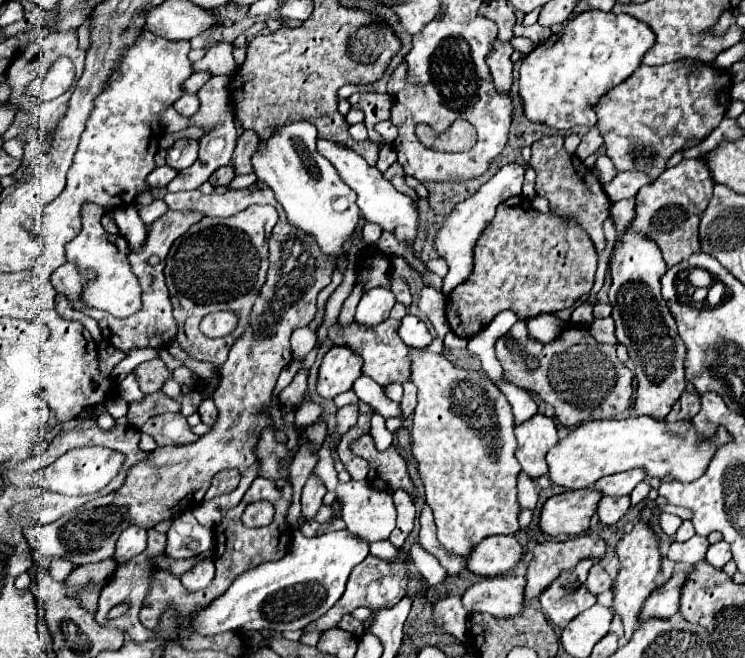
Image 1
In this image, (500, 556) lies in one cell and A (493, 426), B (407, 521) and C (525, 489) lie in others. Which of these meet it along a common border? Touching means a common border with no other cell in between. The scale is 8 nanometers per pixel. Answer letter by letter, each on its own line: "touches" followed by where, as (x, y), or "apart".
A: touches (485, 538)
B: apart
C: apart

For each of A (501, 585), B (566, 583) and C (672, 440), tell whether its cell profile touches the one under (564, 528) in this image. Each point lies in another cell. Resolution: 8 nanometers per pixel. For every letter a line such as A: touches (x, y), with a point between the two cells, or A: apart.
A: apart
B: apart
C: touches (578, 489)

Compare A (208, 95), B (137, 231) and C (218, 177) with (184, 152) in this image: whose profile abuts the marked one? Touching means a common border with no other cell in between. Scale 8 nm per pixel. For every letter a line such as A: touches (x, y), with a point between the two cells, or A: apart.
A: touches (195, 159)
B: apart
C: apart

